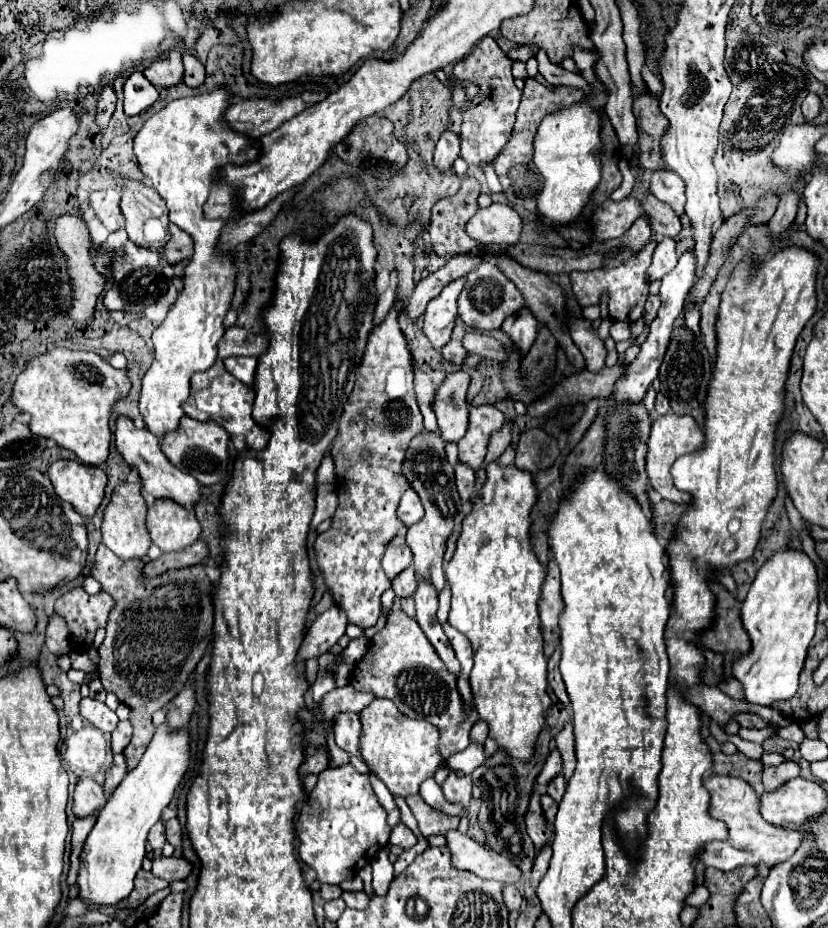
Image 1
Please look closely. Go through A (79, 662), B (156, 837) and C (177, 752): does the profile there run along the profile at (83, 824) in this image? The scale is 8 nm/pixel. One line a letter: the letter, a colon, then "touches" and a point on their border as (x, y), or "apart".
A: apart
B: apart
C: touches (83, 845)

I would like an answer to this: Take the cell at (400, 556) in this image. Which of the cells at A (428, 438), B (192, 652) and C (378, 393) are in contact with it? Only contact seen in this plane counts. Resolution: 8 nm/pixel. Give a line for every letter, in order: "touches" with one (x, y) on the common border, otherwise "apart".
A: touches (409, 548)
B: apart
C: touches (383, 555)

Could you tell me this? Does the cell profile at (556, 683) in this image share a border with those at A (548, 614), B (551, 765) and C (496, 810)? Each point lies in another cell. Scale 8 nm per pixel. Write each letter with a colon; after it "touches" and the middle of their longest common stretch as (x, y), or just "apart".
A: touches (553, 652)
B: apart
C: touches (558, 698)

